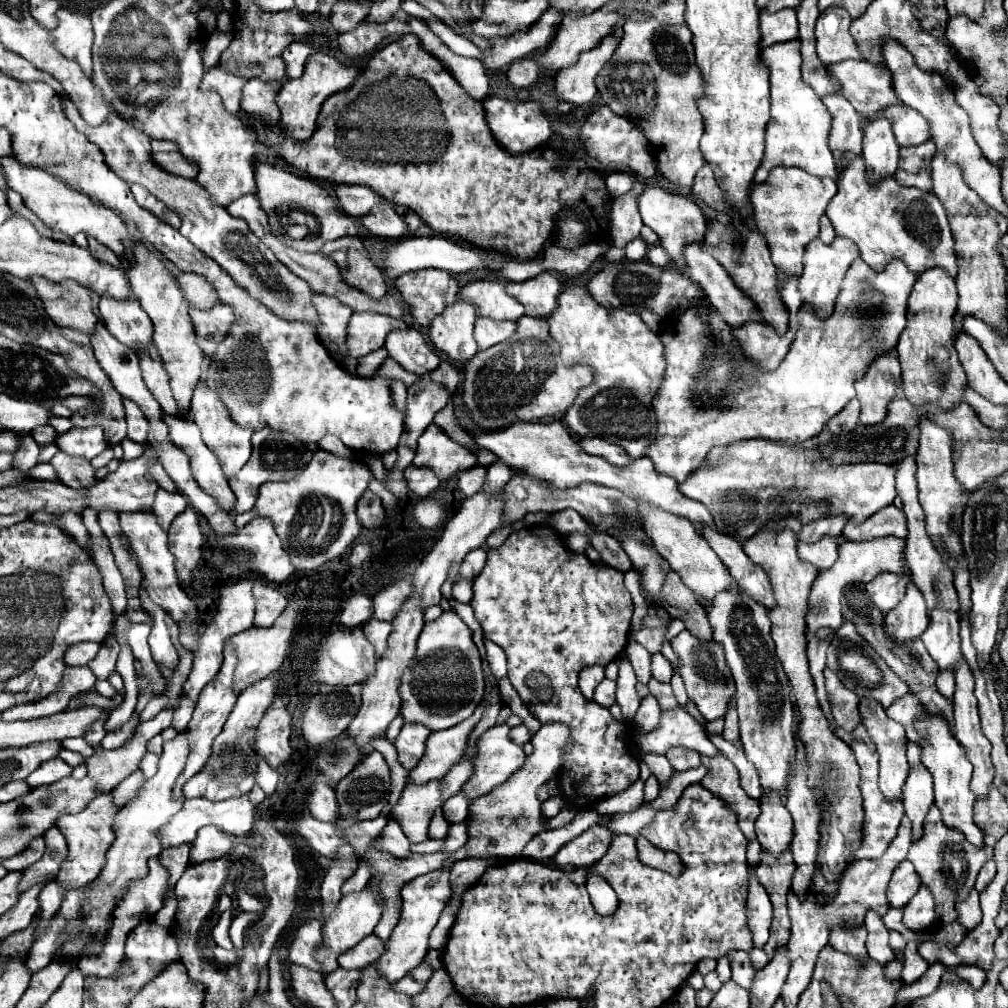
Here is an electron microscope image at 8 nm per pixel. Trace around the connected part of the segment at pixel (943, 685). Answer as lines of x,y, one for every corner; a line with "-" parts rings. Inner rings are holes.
950,668
950,670
942,670
940,674
938,674
938,690
940,690
940,694
942,696
946,696
948,700
952,700
952,696
954,696
954,674
952,674
954,670

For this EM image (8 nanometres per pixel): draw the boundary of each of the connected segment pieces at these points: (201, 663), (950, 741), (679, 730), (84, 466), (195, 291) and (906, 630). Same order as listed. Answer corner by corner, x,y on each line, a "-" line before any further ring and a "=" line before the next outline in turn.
240,580
236,584
226,584
220,588
220,600
216,606
214,616
208,620
206,630
202,632
202,636
198,638
198,648
194,650
194,664
192,664
192,672
184,684
184,696
188,696
190,700
198,700
200,690
218,674
220,666
222,666
222,650
224,650
224,642
226,638
252,628
252,620
254,620
254,596
252,596
252,580
=
924,714
924,718
914,720
914,728
924,738
924,742
920,746
922,762
934,778
934,792
936,792
934,804
942,812
942,820
946,822
946,826
950,826
954,830
962,830
970,844
984,846
984,832
972,820
972,810
974,810
974,794
970,790
972,764
966,758
966,748
952,734
948,722
936,714
=
682,706
664,710
658,726
648,734
640,734
636,742
644,752
654,754
666,754
672,746
696,750
710,758
718,754
716,746
708,740
704,726
698,724
=
56,452
54,458
50,460
50,464
56,472
56,478
66,486
86,488
86,486
92,486
96,482
92,476
94,468
84,458
74,458
74,456
68,456
64,452
=
176,272
174,278
180,284
180,288
184,292
184,298
186,298
186,302
190,306
206,310
206,308
210,308
210,306
214,306
218,302
210,282
206,282
202,276
186,274
186,272
=
910,582
904,600
886,614
886,638
894,644
904,644
914,638
920,638
920,634
928,626
926,616
926,602
922,598
922,592

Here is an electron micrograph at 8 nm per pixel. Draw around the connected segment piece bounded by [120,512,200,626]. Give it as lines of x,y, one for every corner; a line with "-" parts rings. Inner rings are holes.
126,512
126,514
120,514
120,526
122,526
122,532
130,538
130,546
136,552
136,558
140,562
140,568
142,568
142,574
144,574
144,582
146,582
148,598
156,606
168,610
176,624
180,624
184,620
192,620
192,626
198,626
200,614
196,610
196,604
184,594
184,590
176,582
174,556
168,550
168,534
158,526
154,514
144,514
144,512

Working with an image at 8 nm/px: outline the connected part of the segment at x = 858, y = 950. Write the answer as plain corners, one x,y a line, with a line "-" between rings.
864,926
858,928
834,928
830,936
830,944
834,950
854,956
858,962
864,962
868,958
866,952
866,930

